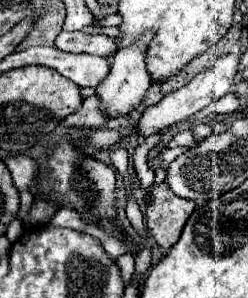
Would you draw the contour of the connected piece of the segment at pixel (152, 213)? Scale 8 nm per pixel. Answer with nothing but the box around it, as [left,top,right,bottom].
[146,183,194,249]

